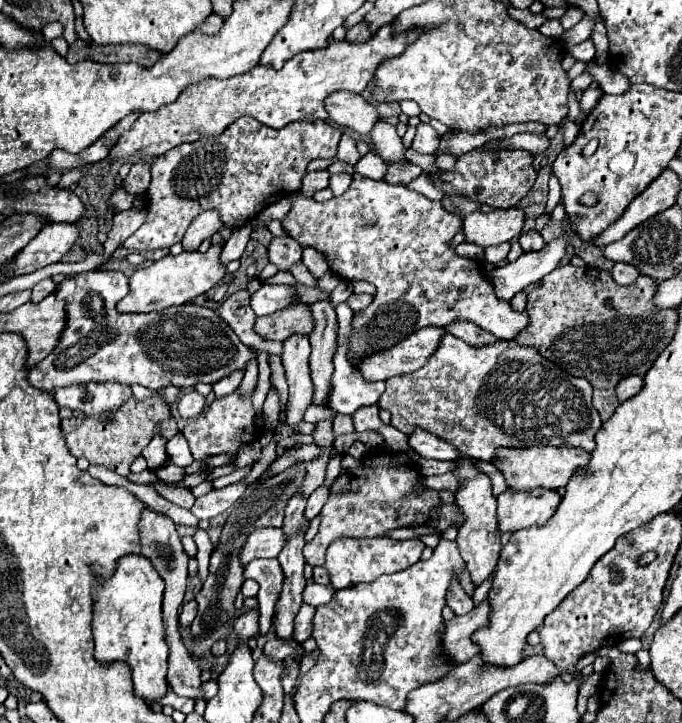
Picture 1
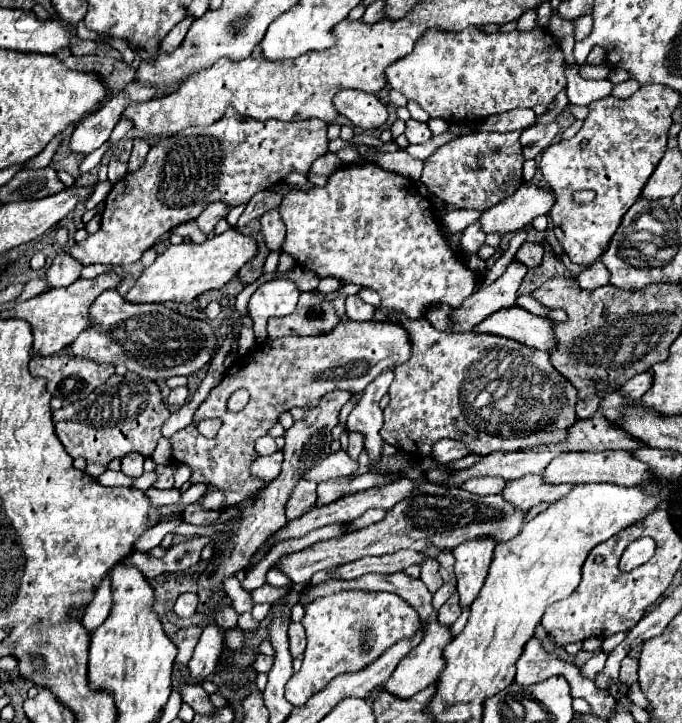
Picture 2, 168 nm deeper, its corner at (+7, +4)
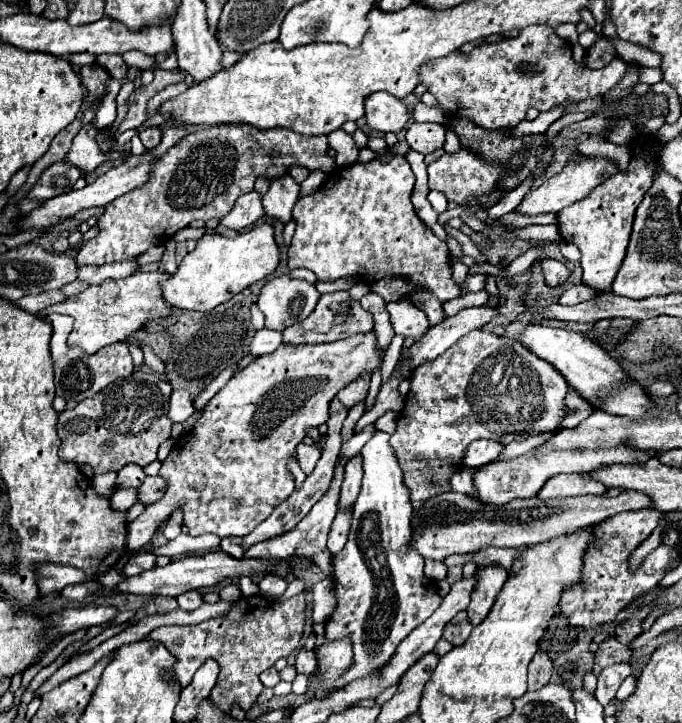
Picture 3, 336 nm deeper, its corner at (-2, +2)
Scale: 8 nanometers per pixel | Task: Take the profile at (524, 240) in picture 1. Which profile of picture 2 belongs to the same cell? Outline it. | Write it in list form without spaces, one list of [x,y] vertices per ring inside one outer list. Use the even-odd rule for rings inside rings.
[[[523,243],[523,245],[519,247],[515,259],[517,259],[519,263],[527,265],[529,269],[533,269],[533,267],[539,267],[539,265],[541,265],[543,255],[545,255],[545,249],[543,249],[541,245],[537,245],[537,243]]]

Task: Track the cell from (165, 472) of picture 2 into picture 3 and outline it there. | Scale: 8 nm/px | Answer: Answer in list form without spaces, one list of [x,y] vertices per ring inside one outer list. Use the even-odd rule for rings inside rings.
[[[156,475],[156,477],[146,477],[144,479],[144,485],[138,487],[140,493],[138,493],[138,501],[150,505],[150,503],[156,503],[158,499],[162,499],[162,495],[166,493],[166,479],[162,475]]]

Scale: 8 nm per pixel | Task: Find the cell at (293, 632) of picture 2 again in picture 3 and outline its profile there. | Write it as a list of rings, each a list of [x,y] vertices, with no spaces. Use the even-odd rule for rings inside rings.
[[[298,649],[298,655],[296,655],[296,669],[298,673],[312,673],[316,669],[316,655],[314,655],[314,649]]]

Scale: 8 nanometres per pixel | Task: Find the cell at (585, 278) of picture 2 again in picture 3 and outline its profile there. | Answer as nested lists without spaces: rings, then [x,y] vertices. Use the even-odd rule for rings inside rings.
[[[578,283],[578,285],[572,285],[568,287],[562,295],[560,295],[560,303],[562,305],[576,305],[576,303],[582,303],[582,301],[590,301],[594,297],[598,297],[600,293],[596,293],[596,289],[584,285],[584,283]]]

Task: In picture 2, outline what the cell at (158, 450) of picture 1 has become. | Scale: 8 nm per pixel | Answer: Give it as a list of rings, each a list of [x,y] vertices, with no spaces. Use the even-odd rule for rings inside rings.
[[[131,453],[131,455],[127,455],[127,457],[121,459],[121,471],[125,475],[129,475],[129,477],[141,477],[141,473],[143,473],[143,461],[145,461],[145,457],[141,457],[137,453]]]

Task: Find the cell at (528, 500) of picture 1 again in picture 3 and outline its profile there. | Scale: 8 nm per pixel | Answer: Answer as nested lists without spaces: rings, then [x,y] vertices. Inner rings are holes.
[[[562,473],[550,477],[544,487],[536,493],[538,499],[562,499],[562,497],[576,497],[576,495],[602,495],[604,485],[598,481],[588,481],[580,473]]]

